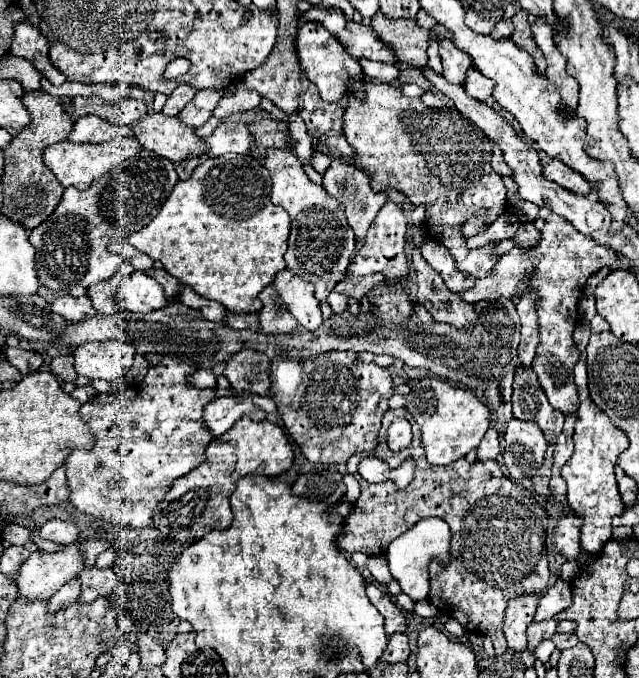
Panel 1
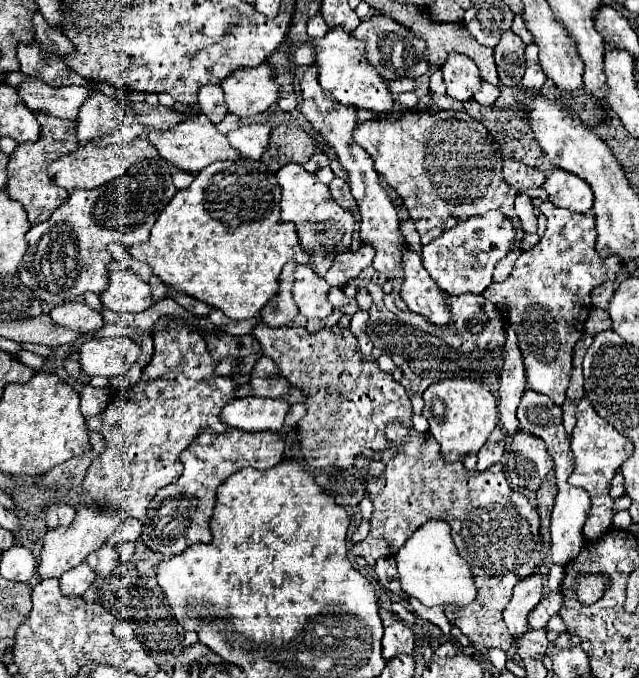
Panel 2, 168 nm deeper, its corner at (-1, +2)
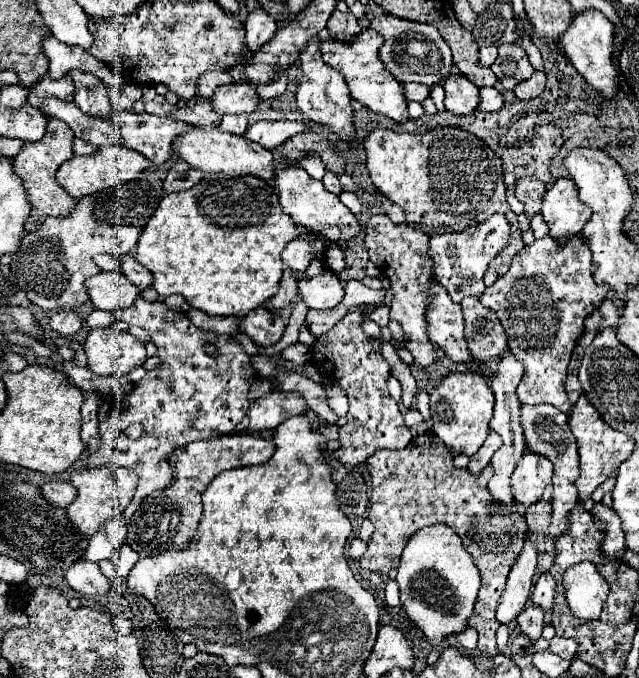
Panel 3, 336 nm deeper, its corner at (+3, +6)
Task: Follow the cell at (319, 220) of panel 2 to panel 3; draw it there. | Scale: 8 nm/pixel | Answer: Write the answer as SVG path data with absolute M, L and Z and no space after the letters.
M288 167L288 169L280 171L274 177L274 183L280 191L280 205L286 211L286 215L290 215L296 225L302 225L308 231L314 231L314 235L328 239L332 243L342 243L342 241L354 239L362 231L358 219L350 213L350 209L346 205L342 205L340 197L326 191L322 181L312 179L300 167Z

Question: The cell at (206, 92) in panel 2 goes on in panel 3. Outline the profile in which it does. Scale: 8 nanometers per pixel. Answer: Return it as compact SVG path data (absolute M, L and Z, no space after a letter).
M220 85L214 95L210 97L214 109L218 111L218 115L228 115L228 113L252 113L258 109L260 97L256 93L254 87L250 85L238 85L238 87L226 87Z

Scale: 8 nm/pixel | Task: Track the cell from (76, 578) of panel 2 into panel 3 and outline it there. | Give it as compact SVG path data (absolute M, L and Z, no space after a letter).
M86 559L74 563L66 571L66 581L80 595L94 597L94 595L106 595L110 591L110 581L104 577L98 563L92 563Z

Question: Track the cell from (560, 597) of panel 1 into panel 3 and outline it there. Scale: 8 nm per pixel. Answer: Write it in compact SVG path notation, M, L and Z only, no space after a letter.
M530 605L530 607L526 607L526 609L518 615L518 619L516 619L520 631L522 631L530 641L540 639L540 633L542 633L542 627L544 627L542 615L544 615L544 611L542 611L540 607Z

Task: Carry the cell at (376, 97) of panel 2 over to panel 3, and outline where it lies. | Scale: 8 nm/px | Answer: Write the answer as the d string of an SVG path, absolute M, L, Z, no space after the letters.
M366 29L350 45L338 43L338 41L324 41L322 55L330 67L334 67L336 71L342 71L346 85L350 89L350 97L354 101L362 103L364 107L368 107L374 113L394 119L396 123L406 123L410 117L408 117L408 101L404 97L404 87L390 71L386 71L384 63L380 61L378 51L380 51L382 43L384 43L382 35L378 35L372 29Z

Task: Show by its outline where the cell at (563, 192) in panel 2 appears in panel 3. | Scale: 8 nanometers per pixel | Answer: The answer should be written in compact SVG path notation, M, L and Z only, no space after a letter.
M558 179L542 199L542 217L550 227L550 235L558 245L566 245L572 237L580 235L586 221L590 219L590 209L578 199L578 189L570 179Z

